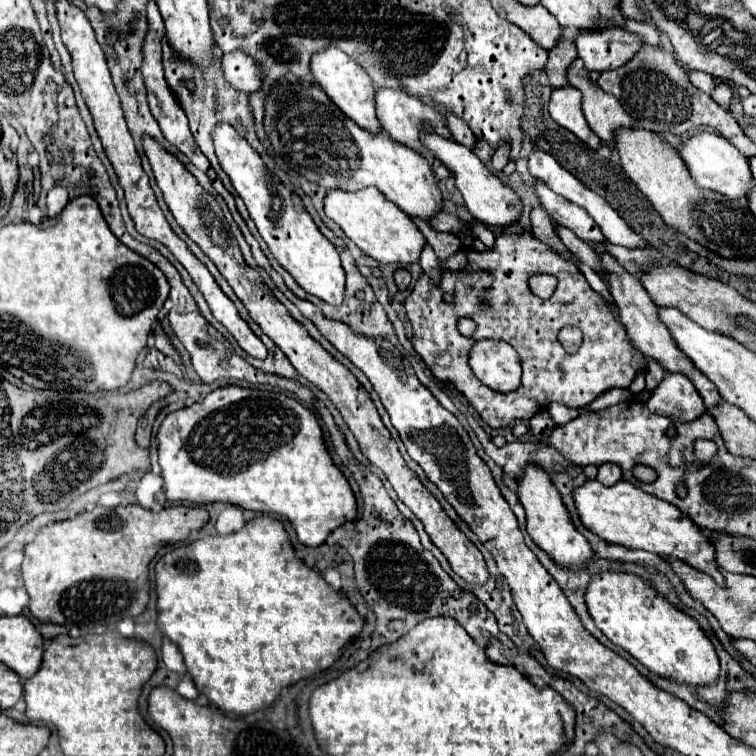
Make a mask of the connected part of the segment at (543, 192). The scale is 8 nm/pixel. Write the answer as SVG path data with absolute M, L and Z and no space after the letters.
M543 182L535 184L535 194L537 194L541 206L549 212L549 216L555 222L559 222L561 226L575 232L577 238L591 242L591 244L605 244L607 242L607 238L603 236L603 232L599 230L595 220L587 214L587 210L583 210L581 206L577 206L573 202L567 202L563 196L557 196Z

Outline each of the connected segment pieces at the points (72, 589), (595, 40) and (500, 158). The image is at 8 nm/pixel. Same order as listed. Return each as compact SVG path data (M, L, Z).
M129 504L117 508L97 506L91 512L83 512L75 518L41 528L35 542L25 546L25 560L21 564L31 614L41 622L51 620L67 630L79 628L81 634L95 632L101 626L109 626L125 616L139 616L149 602L149 564L155 554L171 542L185 540L193 530L203 528L207 520L209 514L205 508L169 506L161 512L153 512L137 504Z
M599 30L581 32L575 44L587 70L605 72L627 64L641 50L643 38L627 30Z
M503 144L503 146L499 146L497 150L495 150L495 154L493 154L493 166L497 168L497 170L503 170L503 166L509 162L509 148Z

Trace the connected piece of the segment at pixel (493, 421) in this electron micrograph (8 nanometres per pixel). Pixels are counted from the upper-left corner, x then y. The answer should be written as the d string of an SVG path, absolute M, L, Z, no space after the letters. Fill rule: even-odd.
M501 234L491 252L461 248L455 256L441 262L441 268L443 278L439 284L427 274L421 274L405 300L405 310L415 332L413 346L433 376L451 382L491 428L513 426L517 420L529 422L533 414L545 410L551 402L561 402L569 408L585 408L611 388L629 388L635 376L647 370L649 358L627 340L625 328L613 314L609 302L587 284L575 264L551 252L531 234ZM535 274L557 278L551 298L541 300L533 296L527 280ZM443 294L451 294L455 304L449 306ZM461 316L477 324L475 336L465 338L457 332L457 320ZM567 324L581 328L583 356L571 356L559 344L557 334ZM483 338L505 340L519 352L523 378L517 390L509 394L491 392L491 388L481 384L471 372L467 364L469 350L475 340Z

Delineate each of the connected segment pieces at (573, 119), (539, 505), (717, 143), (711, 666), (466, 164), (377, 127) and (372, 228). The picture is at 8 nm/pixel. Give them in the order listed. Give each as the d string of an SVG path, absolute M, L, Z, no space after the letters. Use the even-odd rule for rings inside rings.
M573 86L555 88L551 94L551 102L549 102L549 114L559 126L571 130L577 138L587 142L587 146L591 146L593 150L599 148L601 140L589 128L581 112L581 92L579 90L575 90Z
M525 464L525 470L523 470L523 476L521 480L517 482L517 496L519 496L519 502L523 504L525 508L525 514L527 514L527 534L533 538L533 542L545 550L559 566L565 566L565 568L581 568L589 556L593 556L593 550L589 546L589 542L585 540L585 536L581 536L573 522L571 522L571 516L561 500L561 494L559 490L555 488L555 484L551 482L549 474L535 466L535 464Z
M709 132L695 134L693 138L689 138L679 146L679 154L687 162L691 176L695 178L699 188L709 188L737 200L737 198L747 198L751 188L755 186L747 158L731 142L723 140L717 134L709 134Z
M601 572L589 580L585 604L595 626L649 670L679 684L699 686L715 682L719 660L711 640L691 616L667 602L651 582L625 572Z
M423 132L421 140L431 152L435 152L435 158L441 160L443 164L447 164L447 168L453 172L455 186L463 194L469 212L477 220L481 220L487 226L497 226L497 228L507 228L507 226L519 222L521 212L523 212L523 204L521 204L519 194L513 192L507 184L503 184L495 174L491 174L483 166L483 162L475 156L475 152L467 150L465 146L459 146L455 140L445 140L445 138L441 138L439 134L433 134L433 132L429 132L429 134Z
M333 46L331 50L321 50L319 54L315 54L315 58L311 60L311 72L315 82L347 118L351 118L355 124L359 124L363 130L369 130L371 134L381 132L381 124L375 114L375 86L369 74L357 62L353 62L351 58L347 58L347 54Z
M375 188L345 192L329 190L325 196L325 214L341 226L341 230L371 258L383 264L401 264L411 266L419 262L419 254L425 248L427 240L415 226L415 222L401 212L393 202L379 196Z

